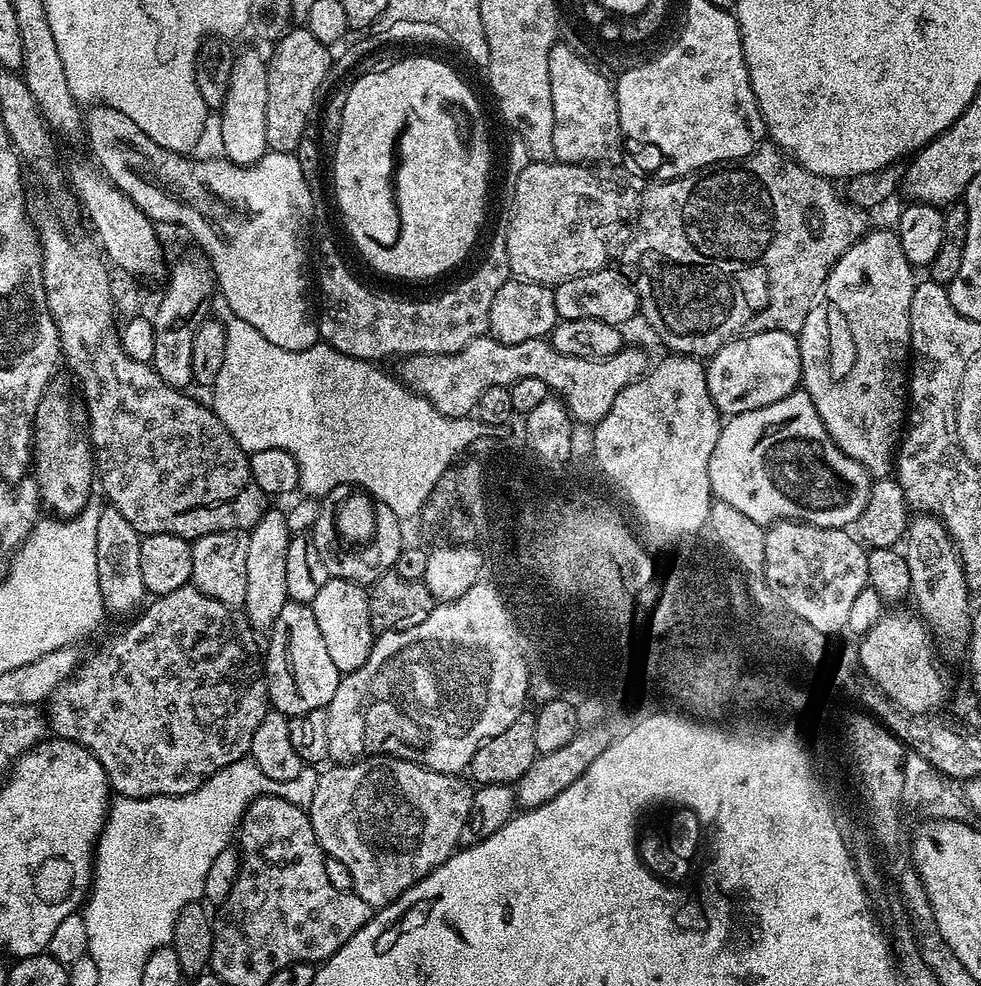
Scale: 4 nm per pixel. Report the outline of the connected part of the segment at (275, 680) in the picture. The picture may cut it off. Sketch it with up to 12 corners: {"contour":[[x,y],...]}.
{"contour":[[311,604],[274,618],[263,665],[271,707],[327,709],[342,673]]}

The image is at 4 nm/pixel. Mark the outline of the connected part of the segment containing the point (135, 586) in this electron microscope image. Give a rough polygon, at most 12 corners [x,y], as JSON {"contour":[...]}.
{"contour":[[111,506],[94,516],[105,613],[146,600],[142,537]]}

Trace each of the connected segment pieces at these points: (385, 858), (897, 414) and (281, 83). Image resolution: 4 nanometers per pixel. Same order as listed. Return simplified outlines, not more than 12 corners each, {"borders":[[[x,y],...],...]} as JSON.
{"borders":[[[397,756],[306,804],[373,910],[449,860],[474,791]],[[895,231],[830,270],[800,378],[830,438],[888,478],[906,424],[910,298]],[[296,26],[267,57],[266,142],[295,153],[334,68]]]}

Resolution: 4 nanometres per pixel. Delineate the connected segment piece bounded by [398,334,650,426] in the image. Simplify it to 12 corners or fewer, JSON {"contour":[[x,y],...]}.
{"contour":[[488,334],[453,356],[410,356],[399,379],[467,417],[490,386],[542,378],[595,426],[650,367],[642,349],[567,356]]}

